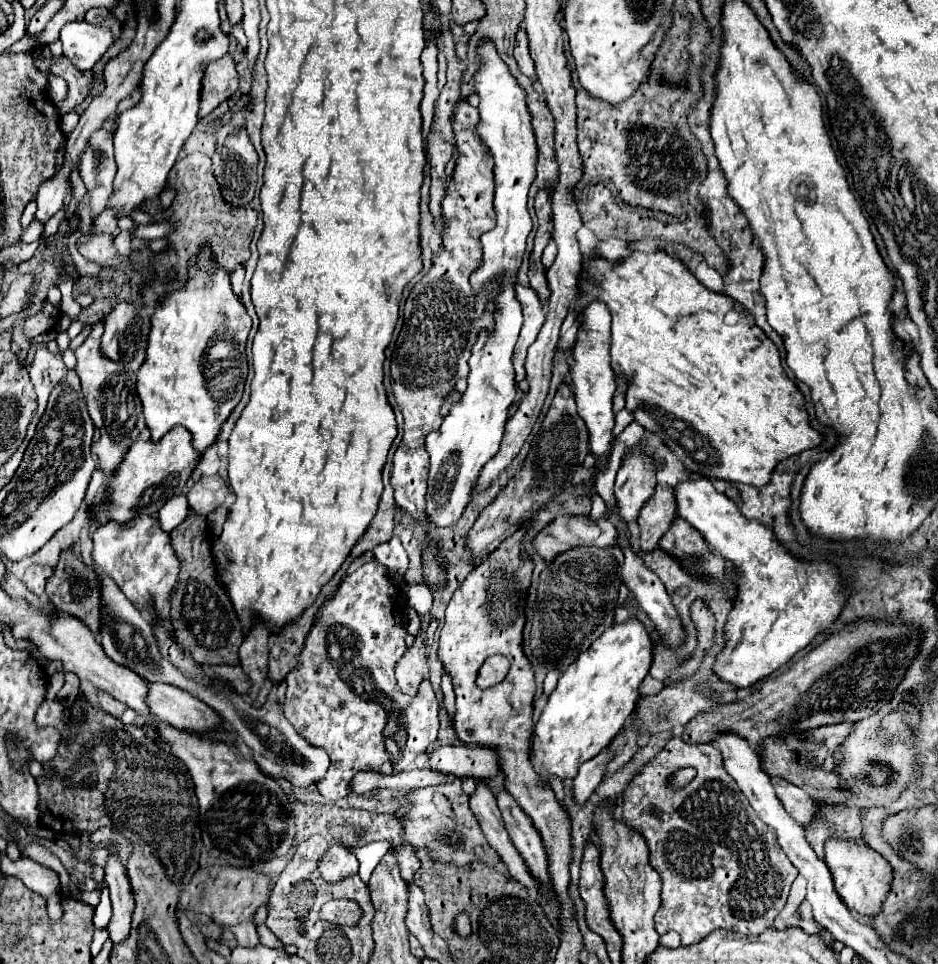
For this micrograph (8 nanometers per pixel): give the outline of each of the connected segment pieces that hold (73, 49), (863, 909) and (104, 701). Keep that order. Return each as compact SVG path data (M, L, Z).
M87 22L65 24L59 32L59 40L63 44L63 54L79 70L91 70L113 44L109 28L93 26Z
M829 838L825 844L825 862L831 868L837 894L855 914L859 914L861 918L873 918L881 912L893 880L893 870L881 854L865 844L849 844L849 840Z
M97 690L97 696L99 696L99 706L105 710L105 712L109 712L109 714L113 714L113 716L121 716L123 714L123 710L127 708L123 702L119 702L117 698L113 698L109 692L105 692L105 690Z

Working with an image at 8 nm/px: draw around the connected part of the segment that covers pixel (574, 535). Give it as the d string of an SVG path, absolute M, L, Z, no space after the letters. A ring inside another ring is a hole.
M563 516L547 524L537 538L533 540L535 550L547 560L555 560L559 554L579 548L579 546L597 546L611 548L619 544L619 530L607 518L601 518L601 524L593 524L585 516Z

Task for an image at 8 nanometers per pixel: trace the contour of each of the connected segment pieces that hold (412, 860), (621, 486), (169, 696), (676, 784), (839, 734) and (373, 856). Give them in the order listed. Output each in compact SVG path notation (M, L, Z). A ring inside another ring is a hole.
M397 846L393 848L393 852L397 852L397 860L401 864L401 876L405 882L409 882L413 878L413 874L419 868L419 860L415 856L415 850L409 846Z
M637 446L635 452L625 458L621 470L617 472L615 480L615 498L619 504L619 518L625 524L631 524L639 518L643 504L655 492L655 476L645 468L645 460L641 460L641 448Z
M147 684L145 704L149 714L157 720L173 724L175 728L187 730L209 730L215 728L221 718L201 700L189 696L187 692L173 688L169 684Z
M683 768L681 772L677 772L677 776L670 776L669 783L674 788L682 788L687 785L687 782L691 780L695 776L695 772L693 772L693 768Z
M843 722L840 724L821 726L813 729L811 732L811 738L816 740L824 740L829 743L829 750L833 751L838 744L851 732L852 724Z
M379 840L379 842L371 842L371 844L363 844L363 846L349 846L349 850L359 860L359 872L357 874L367 882L369 876L371 876L371 872L373 872L373 868L391 850L391 842Z

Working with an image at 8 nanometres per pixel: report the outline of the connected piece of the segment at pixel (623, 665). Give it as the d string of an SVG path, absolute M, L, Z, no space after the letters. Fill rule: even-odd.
M631 618L623 624L609 628L585 652L581 652L581 656L577 656L573 664L569 664L569 668L561 674L557 688L549 694L547 706L543 708L539 724L533 730L531 766L539 774L541 784L551 786L551 776L559 780L575 778L579 766L597 756L605 746L609 746L613 736L627 724L639 700L639 684L651 668L651 648L651 638L643 624Z

